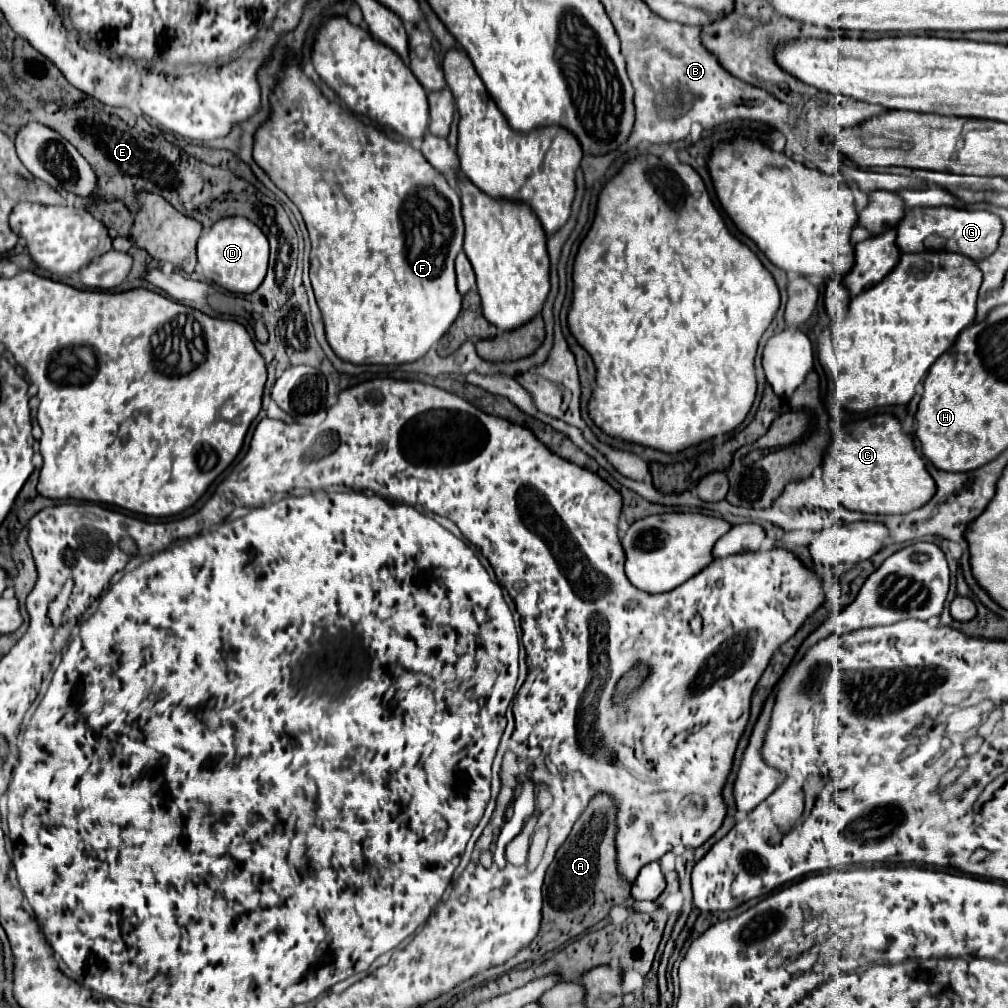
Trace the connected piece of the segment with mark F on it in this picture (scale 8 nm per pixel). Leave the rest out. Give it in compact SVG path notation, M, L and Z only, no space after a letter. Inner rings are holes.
M293 62L291 68L283 72L281 84L271 94L271 104L273 104L271 120L265 122L255 134L253 158L303 214L303 220L307 224L309 238L311 238L311 284L313 284L313 290L317 292L317 304L323 314L325 336L327 336L329 346L343 362L349 362L355 366L407 364L407 362L415 362L423 358L431 348L439 346L439 340L449 332L449 328L453 326L453 322L457 320L461 312L461 294L457 292L457 284L455 284L455 258L463 250L463 236L465 236L459 194L447 184L447 180L437 170L431 172L431 164L425 160L425 156L417 148L413 148L407 142L393 142L381 130L377 130L377 136L375 132L371 134L371 128L367 128L359 118L355 118L351 112L343 112L337 104L331 104L321 94L321 90L301 72L297 62Z

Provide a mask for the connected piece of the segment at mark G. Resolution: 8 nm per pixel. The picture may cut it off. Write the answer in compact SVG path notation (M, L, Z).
M913 208L905 214L897 228L897 248L901 252L921 252L925 250L925 238L937 234L947 240L949 252L959 252L971 260L987 258L993 250L997 250L997 242L1003 234L1001 220L983 210L959 210L959 208Z

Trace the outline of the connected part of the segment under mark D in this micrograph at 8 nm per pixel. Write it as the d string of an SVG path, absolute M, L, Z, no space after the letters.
M223 218L215 222L205 236L199 238L197 258L207 280L235 294L251 294L257 290L257 286L261 286L267 274L269 242L265 234L247 218Z

